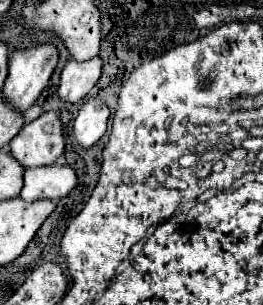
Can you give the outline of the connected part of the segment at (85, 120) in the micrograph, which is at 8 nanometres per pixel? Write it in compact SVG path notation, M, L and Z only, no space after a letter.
M99 99L85 101L79 109L79 115L73 121L75 141L83 149L91 149L105 135L107 119L109 119L109 109L103 101Z

